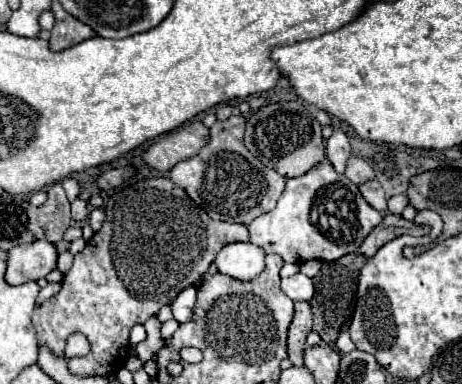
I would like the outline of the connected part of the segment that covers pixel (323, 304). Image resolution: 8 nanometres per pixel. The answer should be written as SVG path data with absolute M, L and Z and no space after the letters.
M347 254L331 264L323 264L319 274L313 278L315 296L309 302L313 312L313 330L327 342L333 344L345 324L349 324L355 310L355 294L357 294L357 278L359 270L365 266L367 258L363 254Z

